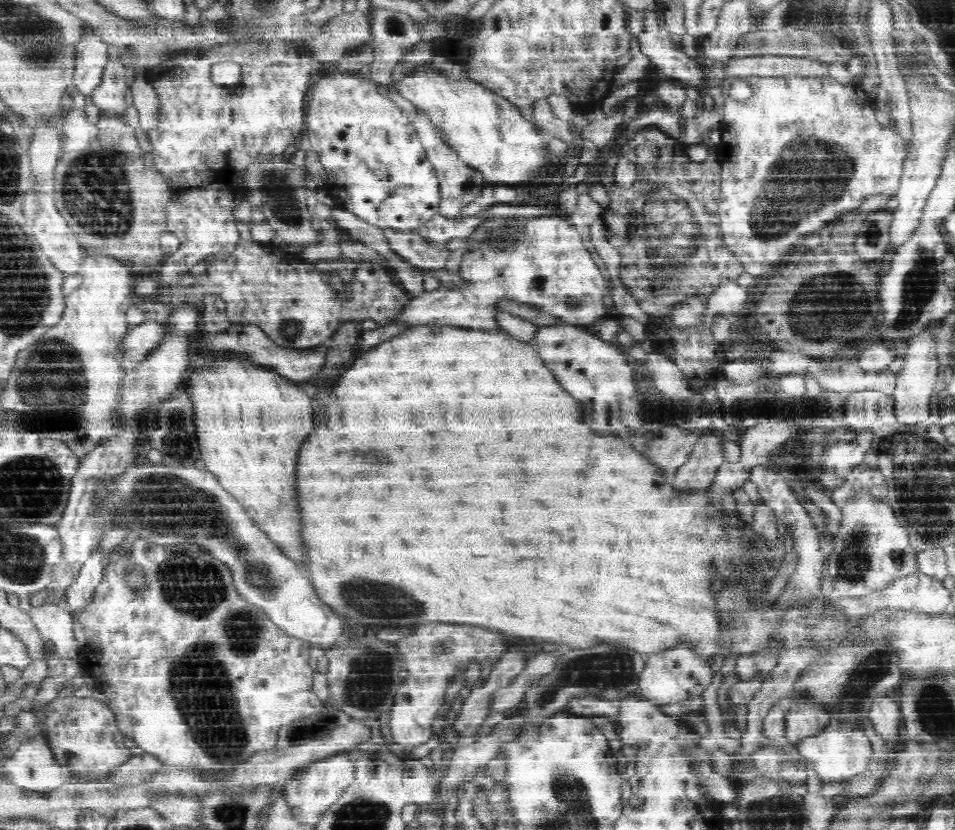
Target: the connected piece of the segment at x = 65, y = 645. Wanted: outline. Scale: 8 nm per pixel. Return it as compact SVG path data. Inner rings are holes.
M63 605L34 607L29 614L40 629L42 638L52 643L52 652L78 659L81 647L73 635L72 616L65 612Z

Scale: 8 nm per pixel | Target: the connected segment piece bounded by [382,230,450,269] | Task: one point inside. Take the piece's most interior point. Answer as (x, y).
(416, 250)

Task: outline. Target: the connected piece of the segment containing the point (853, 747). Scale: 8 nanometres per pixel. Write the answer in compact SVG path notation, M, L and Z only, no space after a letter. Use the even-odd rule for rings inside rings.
M830 728L818 736L802 740L800 744L796 744L796 749L802 758L806 758L812 764L814 772L824 782L838 782L838 780L846 780L846 778L852 778L854 774L864 772L868 768L870 756L872 756L868 738L858 730Z

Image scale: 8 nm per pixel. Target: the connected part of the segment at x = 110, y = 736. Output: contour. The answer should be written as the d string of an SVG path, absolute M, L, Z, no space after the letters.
M58 696L48 706L48 711L48 735L56 759L73 774L82 775L84 780L106 778L112 768L132 756L131 748L124 744L126 736L118 729L116 713L110 705L93 697Z

